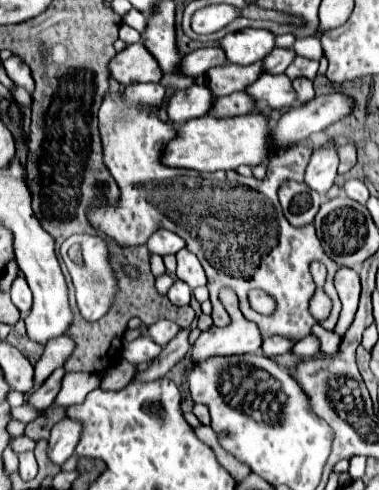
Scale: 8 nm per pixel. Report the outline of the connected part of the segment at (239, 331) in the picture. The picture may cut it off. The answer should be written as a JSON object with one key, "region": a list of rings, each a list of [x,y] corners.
{"region":[[[233,309],[231,323],[227,327],[209,327],[193,345],[193,361],[203,361],[211,355],[241,355],[263,353],[261,333],[253,321],[247,321],[243,313]]]}

